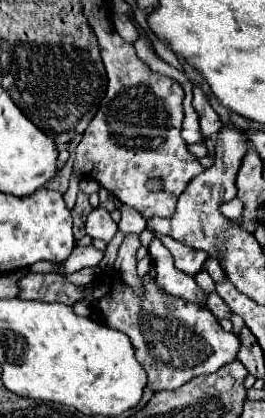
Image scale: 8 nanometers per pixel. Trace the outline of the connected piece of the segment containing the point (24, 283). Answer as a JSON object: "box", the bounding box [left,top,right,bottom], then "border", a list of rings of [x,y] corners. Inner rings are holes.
{"box":[19,272,241,392],"border":[[[117,272],[101,274],[97,288],[91,294],[83,294],[79,286],[71,284],[61,274],[27,274],[19,282],[19,298],[63,302],[67,306],[73,306],[79,300],[99,304],[105,324],[131,338],[135,346],[135,358],[147,372],[147,386],[155,392],[175,390],[191,378],[211,374],[237,358],[241,340],[233,332],[225,332],[207,308],[201,310],[199,304],[193,306],[193,302],[163,294],[149,276],[143,276],[143,284],[147,288],[147,296],[145,300],[135,300],[135,292],[119,278]],[[45,290],[47,294],[43,294]]]}

